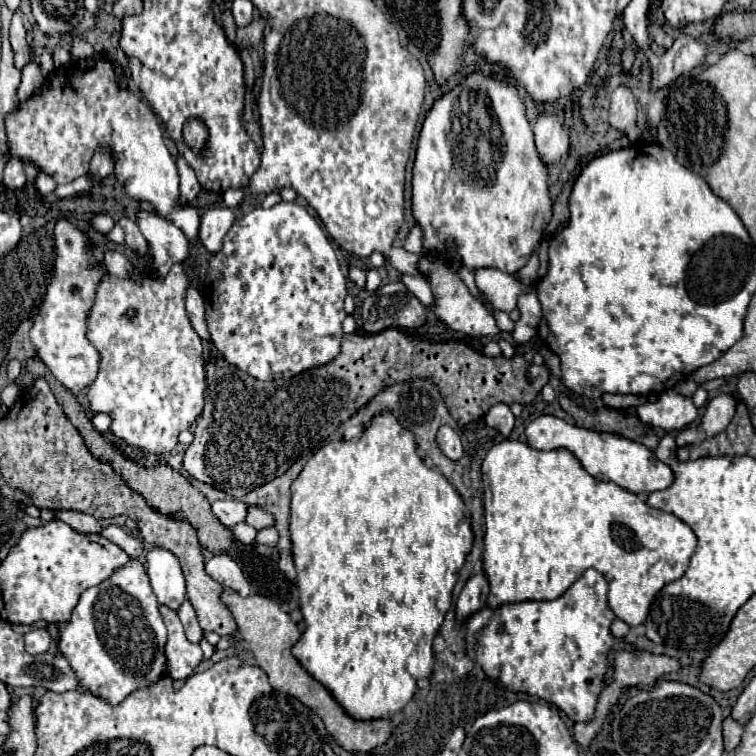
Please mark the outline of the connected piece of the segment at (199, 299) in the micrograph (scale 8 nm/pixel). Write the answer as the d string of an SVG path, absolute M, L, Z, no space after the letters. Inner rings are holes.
M190 285L186 289L186 311L188 311L188 317L192 321L192 327L194 331L202 337L202 339L210 339L210 333L208 333L208 327L206 327L206 321L204 321L204 297L200 295L200 291Z

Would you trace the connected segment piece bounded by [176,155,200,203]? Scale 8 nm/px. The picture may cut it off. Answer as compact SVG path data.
M182 155L176 157L176 163L178 163L178 169L180 169L180 203L192 201L200 191L200 183L198 183L194 171L186 165Z

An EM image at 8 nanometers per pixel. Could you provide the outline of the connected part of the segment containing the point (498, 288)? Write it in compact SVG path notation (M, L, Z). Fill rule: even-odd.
M478 269L476 271L476 287L488 295L490 303L500 311L516 309L518 297L536 285L522 283L516 275L508 275L500 269Z

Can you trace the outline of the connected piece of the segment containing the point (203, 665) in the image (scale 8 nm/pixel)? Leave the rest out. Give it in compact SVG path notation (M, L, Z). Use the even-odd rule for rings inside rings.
M224 589L220 593L222 603L230 609L234 621L236 621L236 633L232 635L232 645L227 650L216 650L208 661L202 661L194 670L194 674L201 673L210 668L214 663L230 656L242 657L244 661L258 665L266 671L270 685L276 691L284 691L298 701L302 701L306 707L310 707L314 713L320 715L320 719L326 725L326 731L332 735L332 739L346 751L370 751L382 743L388 741L392 733L392 725L388 719L374 719L374 721L356 721L334 701L334 697L328 693L326 687L322 687L312 675L308 675L298 659L292 655L292 645L300 639L300 631L296 623L290 619L288 613L284 613L272 599L262 595L250 595L240 597L232 589Z

